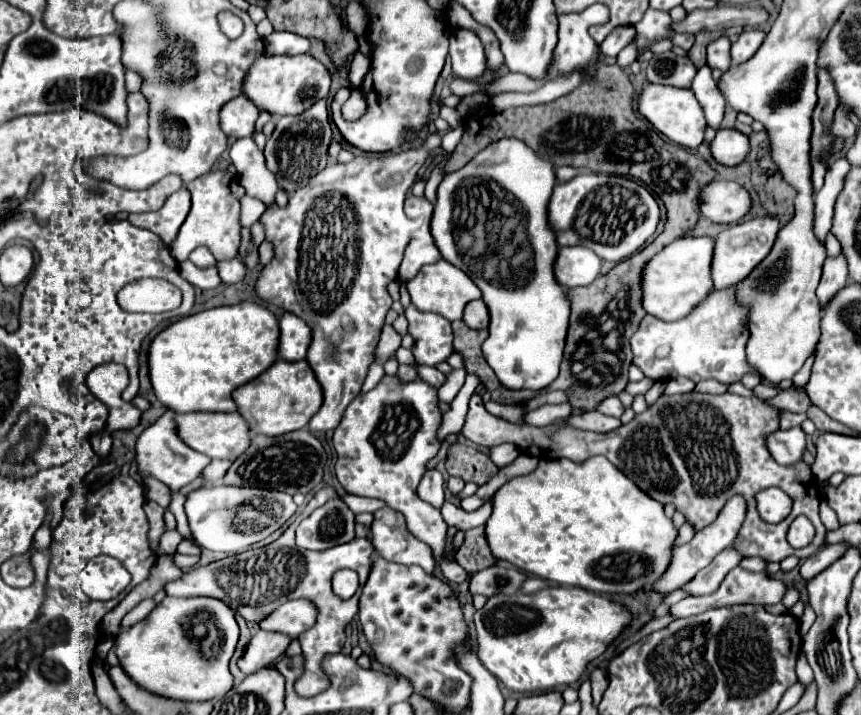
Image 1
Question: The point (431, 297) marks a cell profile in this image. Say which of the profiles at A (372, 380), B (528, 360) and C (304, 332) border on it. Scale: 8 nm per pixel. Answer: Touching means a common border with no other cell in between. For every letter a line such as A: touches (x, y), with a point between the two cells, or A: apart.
A: apart
B: touches (466, 275)
C: apart

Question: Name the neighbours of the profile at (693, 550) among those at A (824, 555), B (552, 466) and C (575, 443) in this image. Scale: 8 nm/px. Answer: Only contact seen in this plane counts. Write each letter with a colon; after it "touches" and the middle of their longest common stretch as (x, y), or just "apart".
A: apart
B: touches (666, 568)
C: touches (721, 510)

